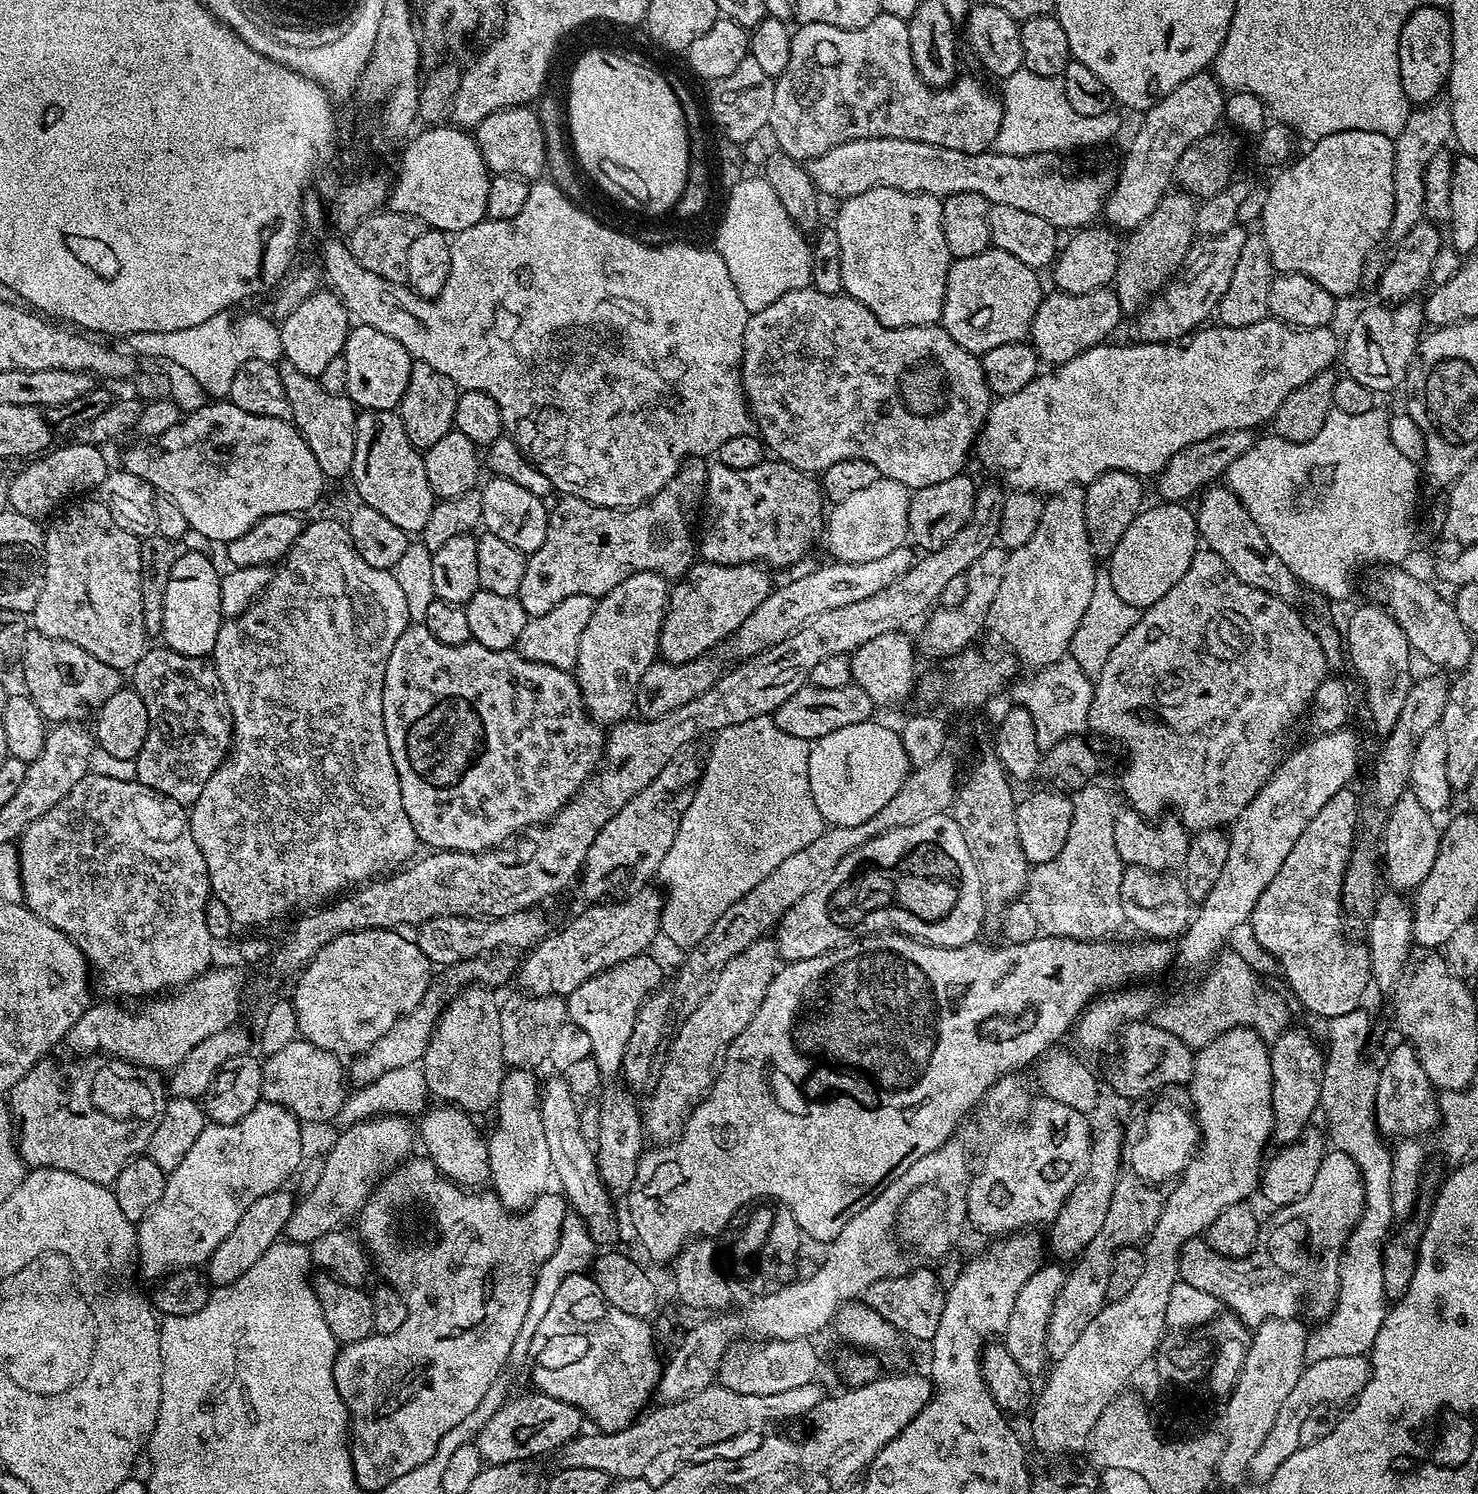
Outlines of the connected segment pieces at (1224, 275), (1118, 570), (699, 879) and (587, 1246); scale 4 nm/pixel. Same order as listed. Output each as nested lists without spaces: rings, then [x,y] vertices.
[[[1235,226],[1217,236],[1205,236],[1193,243],[1180,271],[1135,317],[1135,339],[1141,343],[1176,342],[1181,339],[1179,336],[1187,337],[1205,322],[1211,321],[1222,294],[1226,294],[1226,286],[1230,286],[1234,266],[1238,266],[1238,254],[1242,254],[1242,246],[1246,246],[1248,235],[1243,227]]]
[[[1158,502],[1156,506],[1145,507],[1137,517],[1130,522],[1126,532],[1119,538],[1116,548],[1108,559],[1106,571],[1111,578],[1118,598],[1127,605],[1134,606],[1137,610],[1143,610],[1154,602],[1158,602],[1162,595],[1173,588],[1174,584],[1182,578],[1189,569],[1193,556],[1198,551],[1200,544],[1199,532],[1196,528],[1195,513],[1188,506],[1180,502]]]
[[[767,715],[738,722],[738,726],[726,726],[722,731],[715,733],[712,742],[712,753],[709,754],[708,761],[706,759],[703,761],[700,783],[696,785],[694,798],[682,814],[678,834],[674,834],[674,843],[670,846],[670,850],[666,850],[666,858],[662,865],[662,877],[664,876],[665,882],[668,883],[668,900],[666,896],[662,904],[660,932],[681,950],[693,948],[702,938],[706,938],[710,926],[714,926],[714,922],[718,922],[718,918],[722,918],[722,914],[726,914],[726,910],[730,910],[730,906],[738,902],[738,898],[750,894],[750,890],[754,890],[754,886],[758,886],[758,882],[762,882],[762,878],[766,878],[766,874],[773,872],[780,863],[786,862],[790,854],[798,854],[798,850],[810,846],[810,842],[814,842],[814,838],[818,838],[818,834],[822,834],[826,827],[822,814],[818,814],[818,806],[814,806],[814,798],[810,794],[809,741],[794,738],[794,734],[786,734],[776,725],[775,719]]]
[[[575,1214],[565,1215],[558,1246],[554,1254],[536,1271],[536,1281],[530,1294],[530,1308],[526,1310],[526,1319],[522,1321],[522,1330],[518,1330],[518,1338],[514,1338],[511,1367],[520,1368],[523,1364],[525,1367],[530,1350],[530,1338],[534,1338],[534,1330],[538,1330],[542,1318],[546,1318],[546,1310],[550,1310],[550,1306],[554,1302],[554,1294],[558,1294],[558,1286],[562,1286],[562,1282],[566,1278],[570,1278],[570,1274],[575,1272],[587,1273],[597,1255],[598,1245],[591,1234],[588,1233],[584,1219]]]

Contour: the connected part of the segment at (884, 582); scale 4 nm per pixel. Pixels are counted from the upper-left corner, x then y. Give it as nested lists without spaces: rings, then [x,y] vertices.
[[[905,546],[898,550],[890,550],[882,558],[874,558],[874,562],[858,562],[857,564],[842,564],[831,562],[792,580],[789,584],[773,587],[772,593],[742,622],[736,631],[734,643],[741,652],[741,657],[747,658],[764,652],[770,646],[782,642],[790,634],[804,627],[808,621],[818,614],[826,614],[826,610],[838,610],[838,606],[850,606],[850,602],[862,602],[862,598],[870,598],[870,594],[878,594],[878,590],[886,590],[890,582],[898,582],[906,570],[914,563],[913,549]]]

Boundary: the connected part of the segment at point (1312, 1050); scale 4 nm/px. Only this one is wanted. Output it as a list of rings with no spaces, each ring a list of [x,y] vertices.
[[[1287,1030],[1276,1040],[1271,1041],[1268,1057],[1272,1075],[1272,1134],[1275,1143],[1283,1146],[1294,1143],[1311,1125],[1308,1123],[1311,1122],[1312,1115],[1317,1115],[1322,1094],[1324,1053],[1321,1045],[1319,1043],[1316,1045],[1306,1033]]]

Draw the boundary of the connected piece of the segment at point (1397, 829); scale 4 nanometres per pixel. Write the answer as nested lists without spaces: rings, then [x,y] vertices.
[[[1406,790],[1398,798],[1393,808],[1387,809],[1388,821],[1384,824],[1384,852],[1382,848],[1382,872],[1388,875],[1393,889],[1408,888],[1415,890],[1430,874],[1430,866],[1434,866],[1434,858],[1438,858],[1441,829],[1436,829],[1433,813],[1426,811],[1414,798],[1410,790]]]

